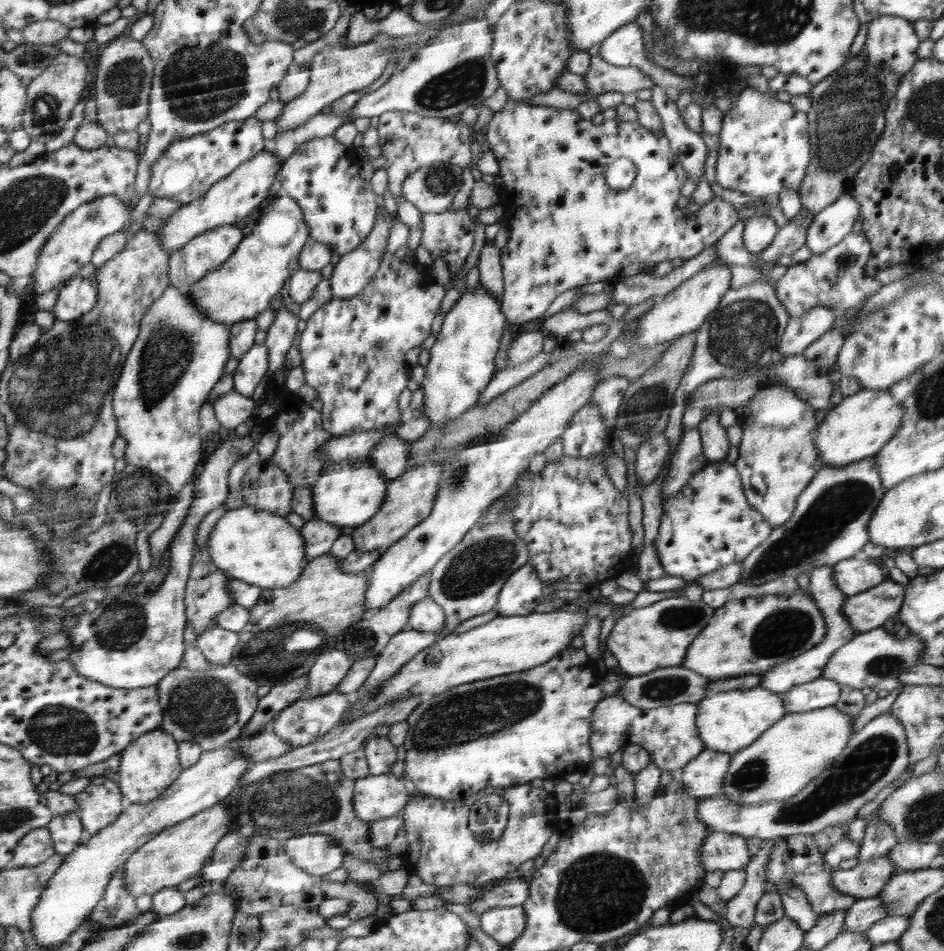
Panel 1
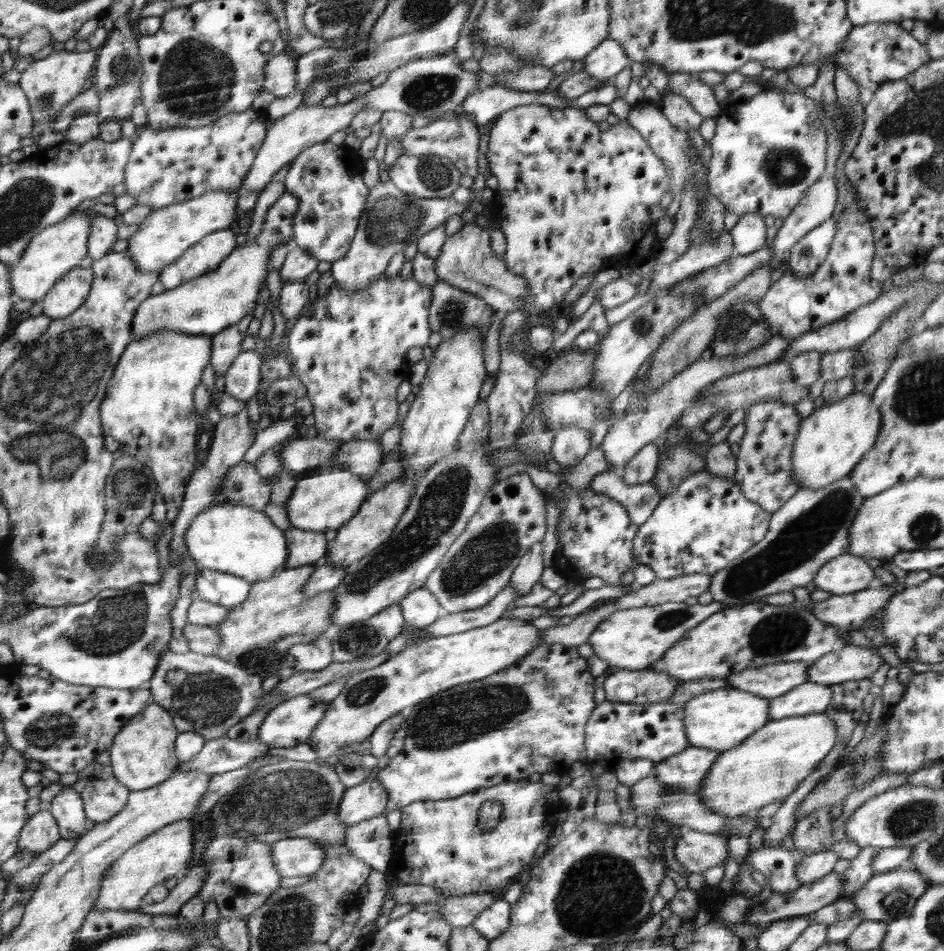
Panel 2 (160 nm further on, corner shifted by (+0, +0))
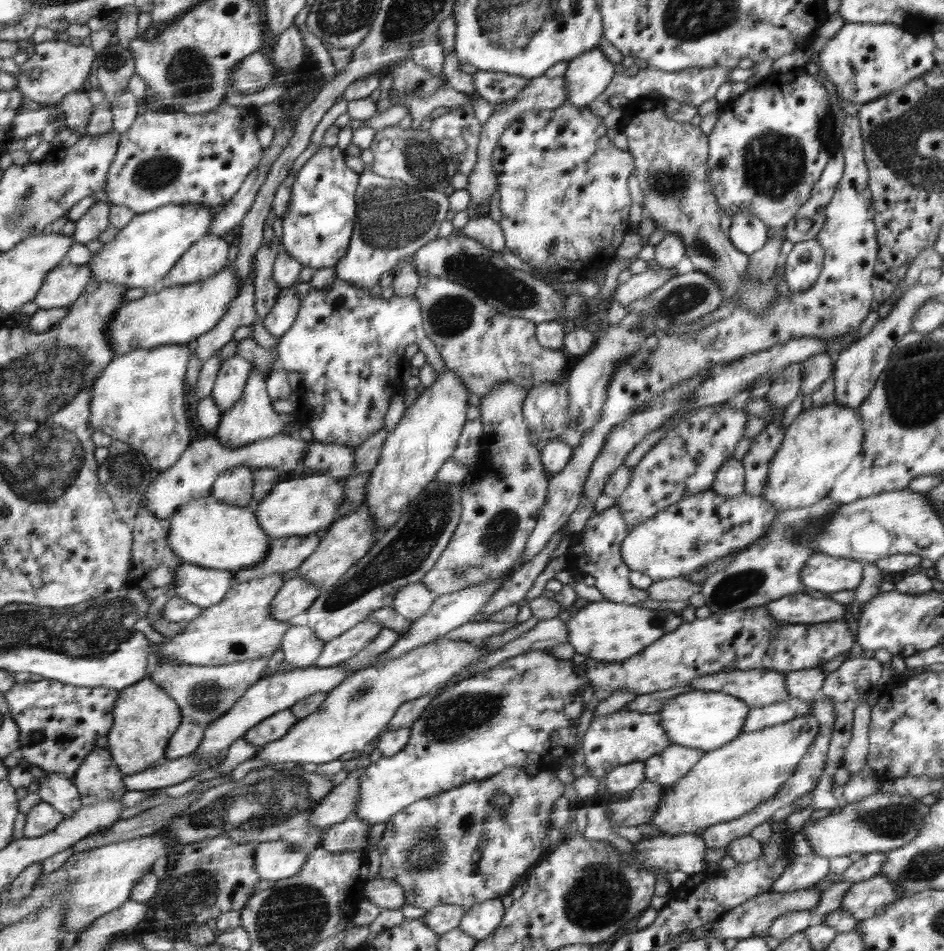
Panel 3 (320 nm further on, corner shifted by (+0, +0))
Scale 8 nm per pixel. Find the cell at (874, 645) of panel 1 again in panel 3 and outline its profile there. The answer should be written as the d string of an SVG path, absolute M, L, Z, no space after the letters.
M822 667L795 670L786 674L786 683L790 697L796 697L804 703L814 700L814 695L820 691L825 676Z

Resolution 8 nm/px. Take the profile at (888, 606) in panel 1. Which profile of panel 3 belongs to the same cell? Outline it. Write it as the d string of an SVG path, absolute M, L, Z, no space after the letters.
M806 592L783 596L767 606L777 622L790 624L816 624L844 619L847 607L830 596L813 598Z

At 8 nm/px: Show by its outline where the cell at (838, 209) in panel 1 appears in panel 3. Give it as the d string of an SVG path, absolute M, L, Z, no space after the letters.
M815 239L796 243L783 259L786 284L791 292L804 292L816 282L821 273L824 249Z

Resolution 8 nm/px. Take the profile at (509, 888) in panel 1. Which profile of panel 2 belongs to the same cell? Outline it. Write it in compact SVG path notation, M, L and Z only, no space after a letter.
M499 892L452 896L441 902L439 912L452 928L466 927L502 898Z

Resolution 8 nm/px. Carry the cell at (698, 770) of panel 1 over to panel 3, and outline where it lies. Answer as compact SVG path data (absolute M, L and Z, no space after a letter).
M670 743L662 752L647 758L646 780L673 785L685 774L690 772L692 766L702 758L705 750L688 748L686 746Z

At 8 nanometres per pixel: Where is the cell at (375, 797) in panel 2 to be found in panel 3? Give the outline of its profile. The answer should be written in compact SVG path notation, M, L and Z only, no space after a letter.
M356 769L354 773L348 773L346 779L336 785L330 794L311 810L308 823L326 829L332 825L342 824L350 816L355 816L360 798L359 775L360 771Z

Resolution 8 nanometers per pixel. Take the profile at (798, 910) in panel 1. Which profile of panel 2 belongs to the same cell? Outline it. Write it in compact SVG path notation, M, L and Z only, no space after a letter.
M762 845L757 850L749 849L745 856L753 868L764 874L774 893L782 895L792 894L802 885L795 875L797 858L799 856L792 850L780 845Z

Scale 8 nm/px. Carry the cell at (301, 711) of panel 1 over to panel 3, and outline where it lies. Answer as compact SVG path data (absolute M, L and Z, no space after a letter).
M287 707L261 720L256 726L247 730L243 737L252 745L262 746L281 739L285 732L299 721Z

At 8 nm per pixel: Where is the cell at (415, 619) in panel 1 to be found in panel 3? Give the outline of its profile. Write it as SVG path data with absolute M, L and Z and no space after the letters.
M422 582L407 584L396 591L391 607L411 621L419 619L431 609L437 594Z

